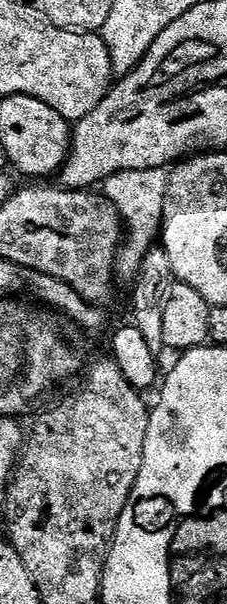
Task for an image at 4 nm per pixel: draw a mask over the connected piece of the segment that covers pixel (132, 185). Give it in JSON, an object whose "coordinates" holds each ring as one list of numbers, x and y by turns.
{"coordinates":[[157,168,116,172,103,182,103,195,119,211,126,233,124,243,117,251,114,269,114,274,120,282,123,280,126,283,132,283,137,280,137,275,142,269,143,259,154,248,160,236,167,185,166,170]]}

